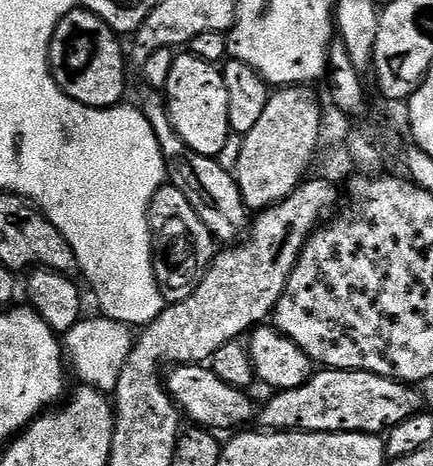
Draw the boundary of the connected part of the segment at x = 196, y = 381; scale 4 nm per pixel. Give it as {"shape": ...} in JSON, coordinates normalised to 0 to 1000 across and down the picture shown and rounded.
{"shape":[[[473,781],[464,783],[416,783],[390,794],[388,807],[381,811],[383,835],[393,843],[404,869],[425,888],[432,906],[446,908],[450,914],[480,921],[487,925],[506,925],[503,921],[531,921],[529,925],[550,925],[575,903],[584,906],[591,895],[591,869],[587,878],[587,861],[575,850],[570,837],[536,830],[536,822],[517,822],[517,813],[508,813],[508,805],[499,805],[492,792]]]}

